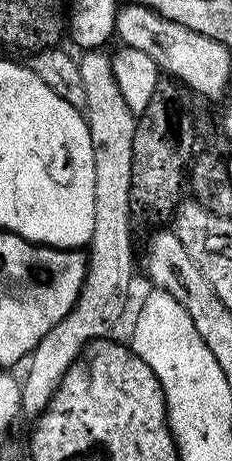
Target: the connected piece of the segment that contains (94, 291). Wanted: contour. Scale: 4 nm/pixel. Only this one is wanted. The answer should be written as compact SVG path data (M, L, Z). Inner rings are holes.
M89 49L81 52L78 57L82 71L82 87L86 94L86 103L83 112L88 118L88 130L94 147L94 231L90 242L88 258L88 274L80 288L78 299L71 311L63 317L38 343L38 347L27 358L28 374L22 377L20 399L25 414L38 415L50 403L54 391L60 385L61 379L66 375L70 366L80 358L80 354L88 347L89 341L98 341L107 338L113 332L114 323L125 306L127 291L134 274L132 268L132 156L134 155L134 127L137 116L126 105L125 96L122 95L118 81L114 77L112 58L100 49Z

